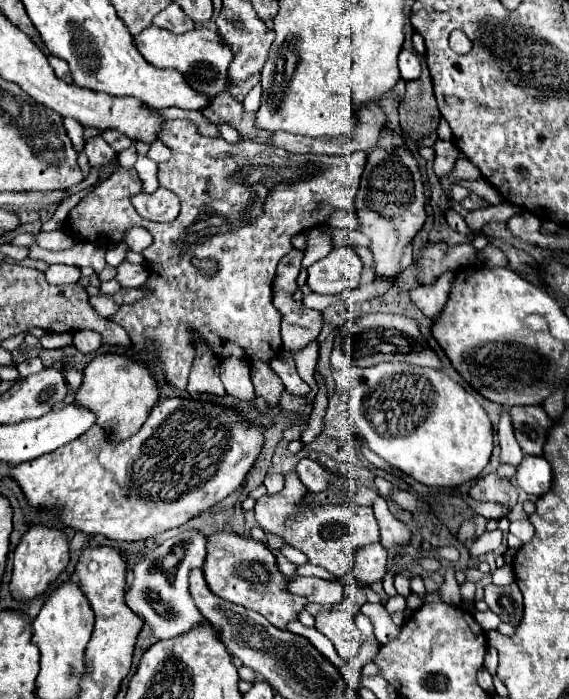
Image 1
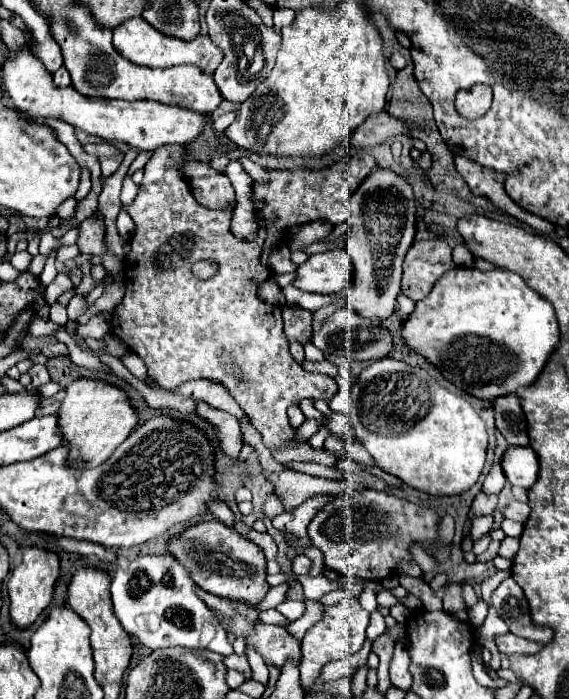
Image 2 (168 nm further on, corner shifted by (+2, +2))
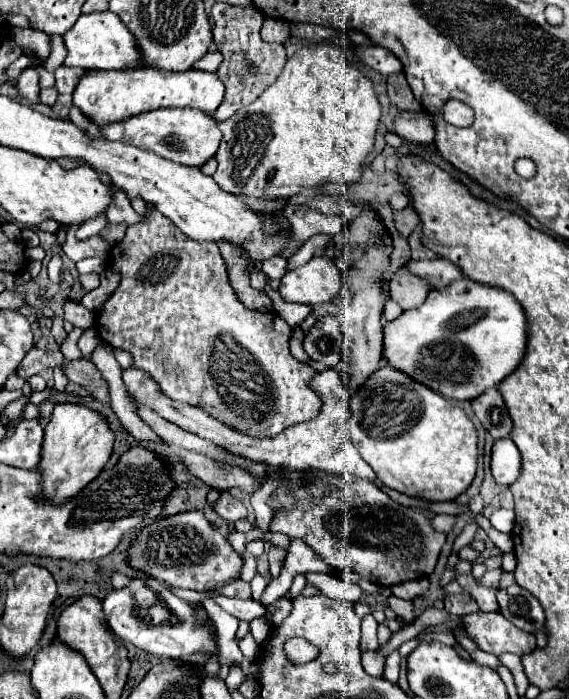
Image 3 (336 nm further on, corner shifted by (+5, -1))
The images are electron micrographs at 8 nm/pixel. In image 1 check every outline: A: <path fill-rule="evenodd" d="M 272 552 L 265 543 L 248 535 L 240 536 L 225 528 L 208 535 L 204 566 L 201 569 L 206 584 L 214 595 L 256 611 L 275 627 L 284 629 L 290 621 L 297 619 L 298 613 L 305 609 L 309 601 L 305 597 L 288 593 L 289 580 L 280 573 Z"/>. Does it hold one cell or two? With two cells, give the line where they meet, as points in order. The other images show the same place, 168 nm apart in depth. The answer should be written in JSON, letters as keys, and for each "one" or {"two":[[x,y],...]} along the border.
{"A":"one"}

